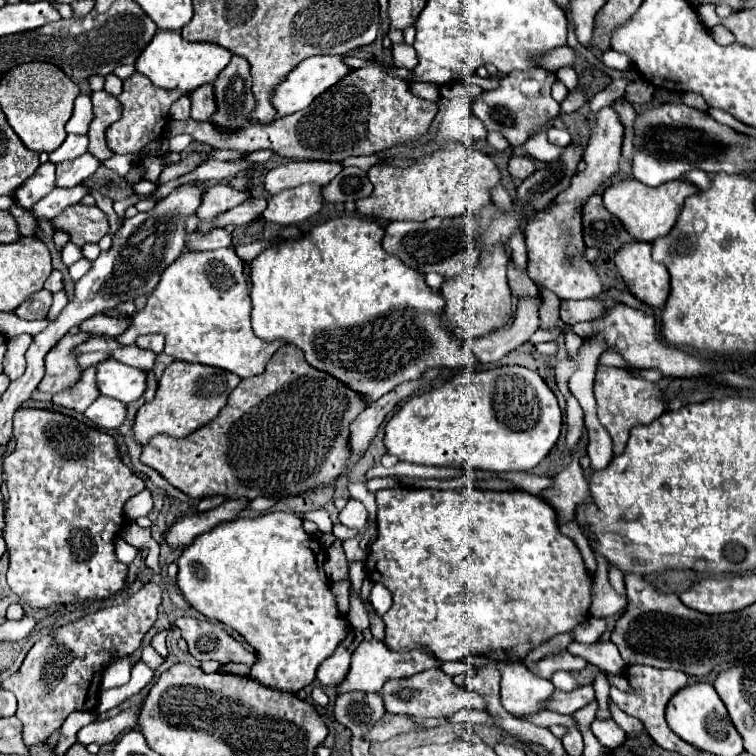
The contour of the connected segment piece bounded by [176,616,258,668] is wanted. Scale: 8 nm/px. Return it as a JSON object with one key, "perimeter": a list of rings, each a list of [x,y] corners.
{"perimeter":[[[192,616],[178,618],[176,626],[182,630],[182,638],[188,642],[190,654],[196,660],[218,660],[222,664],[242,662],[248,668],[258,662],[256,654],[246,652],[240,642],[222,630],[222,626]]]}

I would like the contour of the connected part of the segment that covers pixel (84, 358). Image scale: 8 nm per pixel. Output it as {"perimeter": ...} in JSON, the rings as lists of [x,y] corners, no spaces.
{"perimeter":[[[97,351],[84,353],[78,357],[78,364],[80,364],[80,368],[82,368],[82,371],[84,371],[86,368],[89,368],[90,366],[95,365],[108,358],[108,352]]]}

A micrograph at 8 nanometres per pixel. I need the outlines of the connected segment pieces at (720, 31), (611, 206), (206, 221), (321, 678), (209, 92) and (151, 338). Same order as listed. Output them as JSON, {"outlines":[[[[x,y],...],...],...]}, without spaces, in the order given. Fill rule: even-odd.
{"outlines":[[[[714,26],[710,32],[712,32],[712,38],[714,38],[718,44],[722,44],[722,46],[734,42],[734,34],[732,34],[728,28],[724,28],[724,26]]],[[[628,178],[624,182],[618,182],[618,184],[612,184],[610,188],[606,188],[602,198],[604,198],[604,206],[614,216],[618,216],[618,220],[622,220],[626,232],[630,232],[632,238],[636,238],[640,242],[654,242],[654,240],[670,234],[670,230],[684,206],[684,200],[696,192],[698,192],[698,188],[686,180],[672,180],[662,186],[650,188],[634,178]]],[[[214,184],[214,186],[208,186],[206,192],[202,194],[202,204],[200,208],[196,210],[196,214],[202,218],[202,226],[198,228],[198,232],[208,232],[212,226],[210,226],[210,220],[220,214],[220,212],[226,212],[238,204],[242,204],[244,200],[248,198],[246,192],[236,192],[232,190],[228,184]]],[[[352,630],[350,636],[336,648],[336,652],[326,662],[320,664],[316,672],[320,686],[336,688],[338,684],[342,684],[342,680],[346,678],[346,672],[350,670],[350,656],[360,642],[362,642],[362,634],[358,630]]],[[[202,86],[202,88],[194,90],[194,92],[190,92],[190,100],[192,100],[190,118],[196,120],[196,122],[210,120],[210,116],[214,114],[214,108],[216,108],[214,88],[212,86]]],[[[144,334],[136,340],[136,344],[140,348],[146,348],[146,350],[152,350],[152,352],[160,354],[164,350],[164,336],[162,334]]]]}

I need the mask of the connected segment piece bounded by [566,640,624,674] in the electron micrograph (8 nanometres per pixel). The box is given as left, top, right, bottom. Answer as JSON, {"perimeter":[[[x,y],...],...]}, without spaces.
{"perimeter":[[[610,640],[588,644],[586,648],[582,648],[580,642],[572,642],[566,650],[574,656],[586,658],[590,664],[598,666],[602,672],[608,672],[608,674],[622,674],[624,672],[624,662],[618,654],[618,648]]]}

